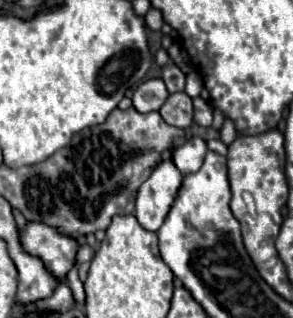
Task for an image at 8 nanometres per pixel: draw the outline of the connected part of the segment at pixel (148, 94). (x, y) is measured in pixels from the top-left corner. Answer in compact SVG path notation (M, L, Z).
M150 79L134 91L132 103L134 103L136 111L150 113L150 111L158 111L166 99L168 99L168 89L166 89L164 81L162 79Z

